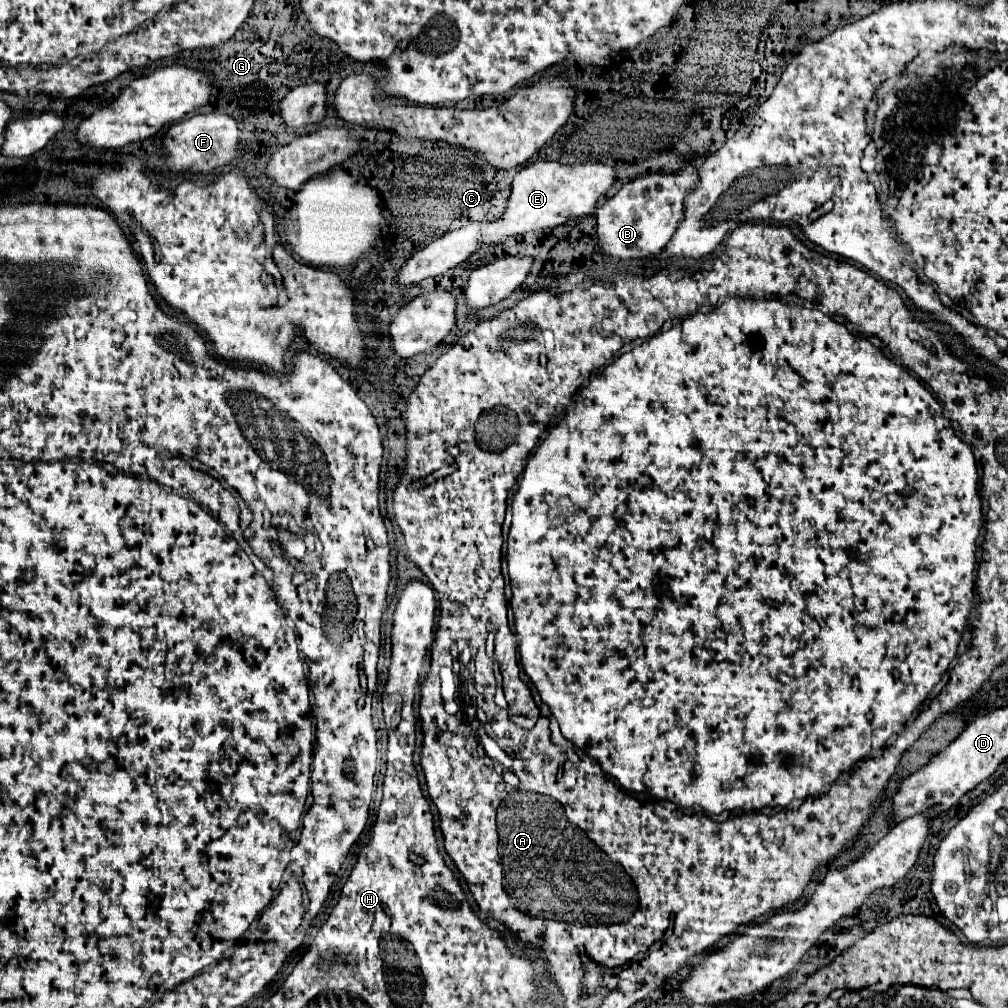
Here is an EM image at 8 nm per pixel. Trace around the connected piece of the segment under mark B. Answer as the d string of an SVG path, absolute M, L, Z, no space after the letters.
M689 166L679 174L647 174L627 182L613 198L609 198L597 210L597 248L601 250L601 254L607 258L617 258L617 260L641 260L641 258L659 254L661 248L669 242L669 238L677 230L677 224L681 222L683 200L695 182L697 182L695 166Z

